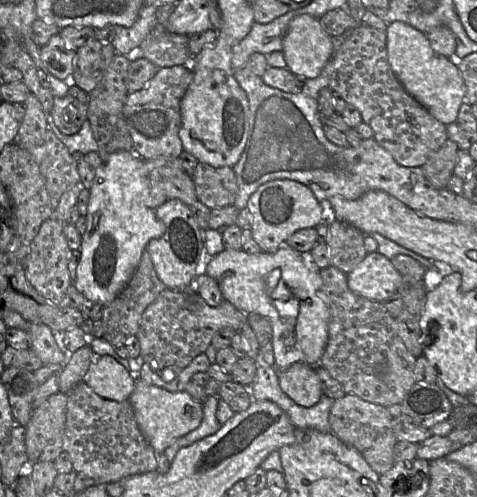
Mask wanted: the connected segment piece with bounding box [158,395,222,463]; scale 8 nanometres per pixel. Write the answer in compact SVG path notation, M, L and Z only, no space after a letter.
M207 395L206 400L202 403L203 417L200 425L186 435L176 439L163 453L158 454L163 454L171 463L181 448L190 446L193 443L216 433L222 426L216 418L219 400L220 398L218 396Z

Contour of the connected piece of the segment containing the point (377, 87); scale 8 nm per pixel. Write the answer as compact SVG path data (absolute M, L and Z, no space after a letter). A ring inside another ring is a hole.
M364 23L354 28L333 61L329 87L332 92L337 92L348 104L359 110L363 122L372 128L374 140L401 166L422 167L448 139L446 125L435 119L426 108L409 95L393 74L388 62L385 31Z

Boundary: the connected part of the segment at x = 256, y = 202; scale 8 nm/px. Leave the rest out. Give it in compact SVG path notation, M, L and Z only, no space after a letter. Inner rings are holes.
M289 179L266 182L254 192L247 207L252 215L250 230L262 252L274 253L294 232L304 228L315 228L322 221L322 208L311 189Z

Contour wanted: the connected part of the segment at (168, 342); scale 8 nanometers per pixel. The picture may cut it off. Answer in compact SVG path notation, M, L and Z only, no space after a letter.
M166 288L141 316L136 334L140 344L140 356L153 369L169 365L184 369L196 356L205 353L218 330L229 327L237 332L245 322L248 322L247 314L226 300L217 307L211 307L196 291Z

